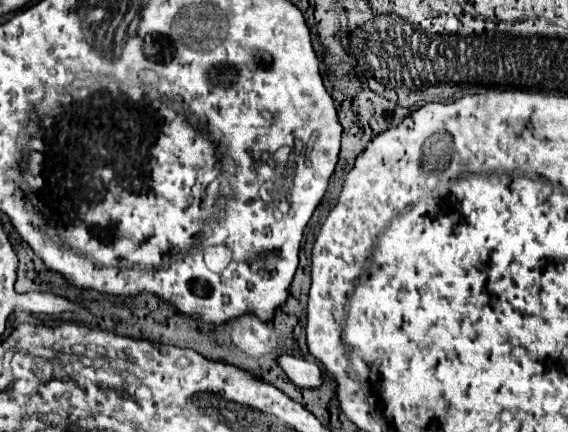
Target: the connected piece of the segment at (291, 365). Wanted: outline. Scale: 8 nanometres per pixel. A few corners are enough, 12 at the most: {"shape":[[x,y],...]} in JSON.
{"shape":[[296,356],[278,360],[284,374],[302,388],[322,384],[320,368]]}

